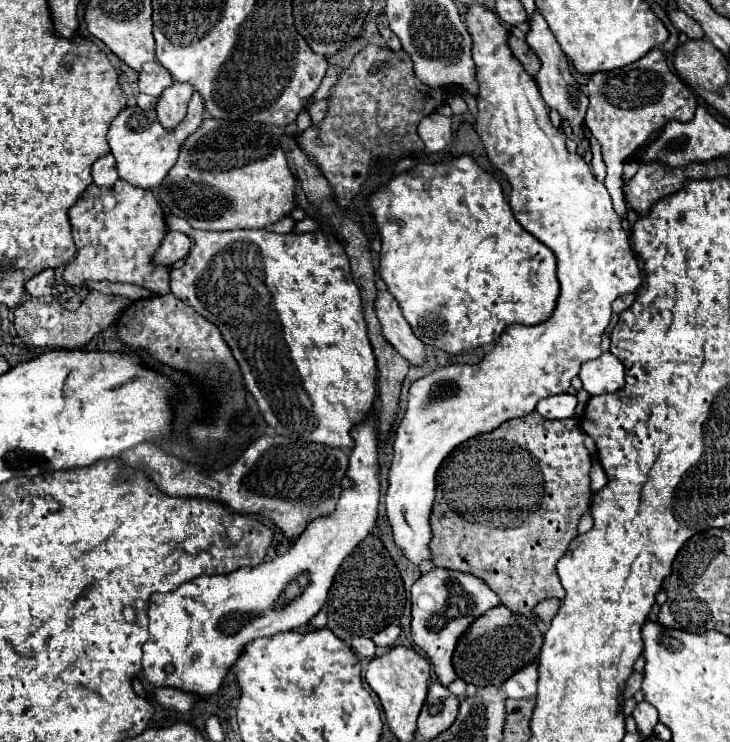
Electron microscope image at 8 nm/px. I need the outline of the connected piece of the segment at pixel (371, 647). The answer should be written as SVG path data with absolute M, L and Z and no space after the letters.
M353 638L351 646L363 658L373 658L377 654L377 648L375 648L375 644L373 644L371 638Z

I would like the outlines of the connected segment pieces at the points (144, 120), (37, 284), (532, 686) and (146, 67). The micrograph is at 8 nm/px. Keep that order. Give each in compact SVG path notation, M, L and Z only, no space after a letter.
M195 92L195 96L189 102L189 110L187 110L183 122L173 132L167 132L159 124L155 112L141 110L137 104L123 108L117 114L117 118L113 120L113 124L109 128L109 134L107 134L107 140L109 140L109 146L111 146L111 154L117 160L119 178L127 180L129 184L135 184L135 186L139 186L143 190L157 188L157 184L163 182L163 178L167 176L167 172L175 164L175 160L179 156L179 148L185 142L185 138L191 132L195 132L199 128L199 124L203 122L203 112L205 112L203 98L199 96L199 92Z
M47 268L39 274L35 274L27 284L25 284L25 290L29 296L49 296L53 292L53 284L55 284L55 270L53 268Z
M537 662L531 664L531 668L523 668L523 672L517 672L517 676L511 676L507 684L503 684L503 690L509 698L531 698L537 692Z
M147 62L143 64L139 72L139 92L151 94L151 96L161 96L161 92L173 84L171 74L157 62Z

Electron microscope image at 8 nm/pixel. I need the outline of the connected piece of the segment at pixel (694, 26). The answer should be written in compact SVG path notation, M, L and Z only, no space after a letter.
M673 10L673 12L669 12L669 20L673 22L673 26L675 26L679 32L687 34L691 40L701 40L701 38L703 38L701 26L699 26L691 16L687 16L683 10Z

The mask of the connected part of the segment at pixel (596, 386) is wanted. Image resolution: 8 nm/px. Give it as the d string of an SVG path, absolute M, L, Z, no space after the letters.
M603 352L599 358L589 360L581 366L579 378L583 382L583 388L591 394L611 394L623 388L625 384L625 368L623 364L611 354Z

